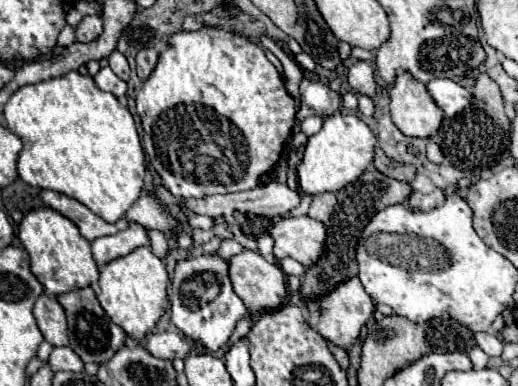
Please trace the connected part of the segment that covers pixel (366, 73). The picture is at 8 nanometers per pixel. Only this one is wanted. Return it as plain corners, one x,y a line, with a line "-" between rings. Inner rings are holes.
358,61
356,65
352,65
348,69
348,85
358,95
374,97
376,95
376,83
374,83
372,67
366,61

